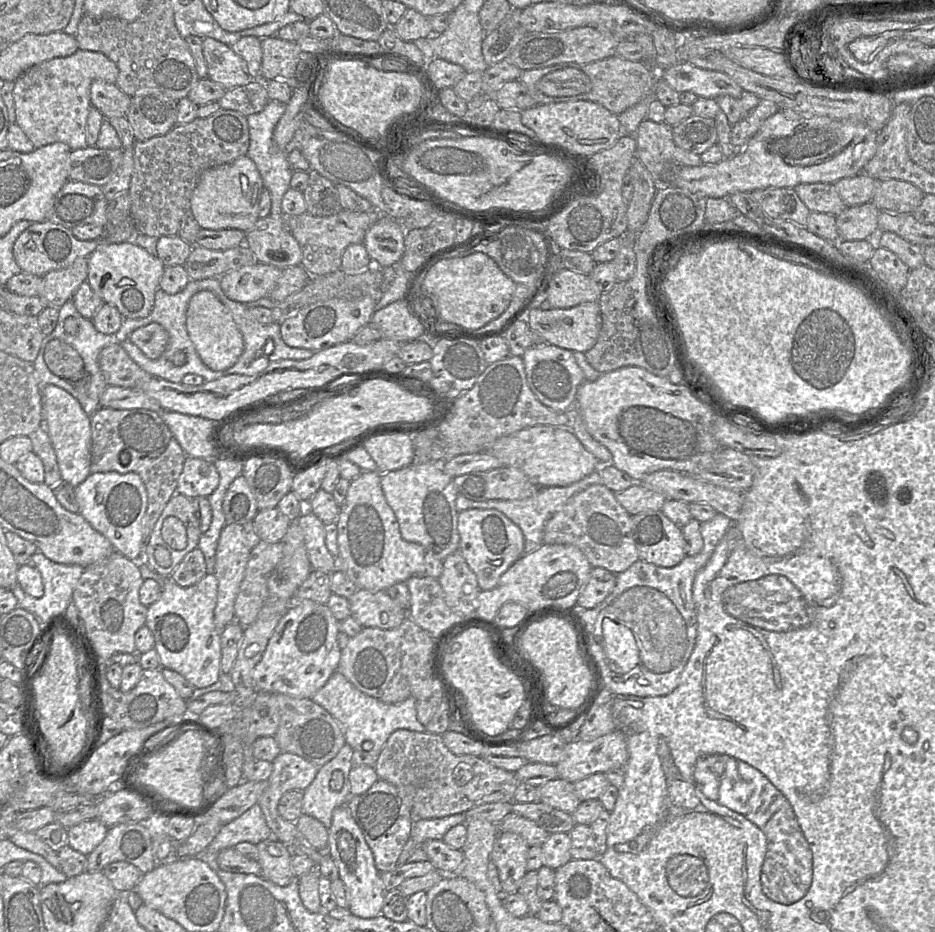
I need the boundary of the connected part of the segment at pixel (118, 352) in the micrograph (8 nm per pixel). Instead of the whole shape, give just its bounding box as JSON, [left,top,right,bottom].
[98,342,152,389]

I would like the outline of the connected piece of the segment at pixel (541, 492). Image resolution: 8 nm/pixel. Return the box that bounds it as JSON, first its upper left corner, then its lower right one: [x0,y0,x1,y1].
[455,468,602,554]

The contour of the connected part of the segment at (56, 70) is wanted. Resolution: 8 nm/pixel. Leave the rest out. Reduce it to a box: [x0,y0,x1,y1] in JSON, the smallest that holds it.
[14,49,118,151]

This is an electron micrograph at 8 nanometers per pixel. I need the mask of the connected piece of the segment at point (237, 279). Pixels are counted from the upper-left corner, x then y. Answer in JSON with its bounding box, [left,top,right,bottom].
[220,262,281,304]

